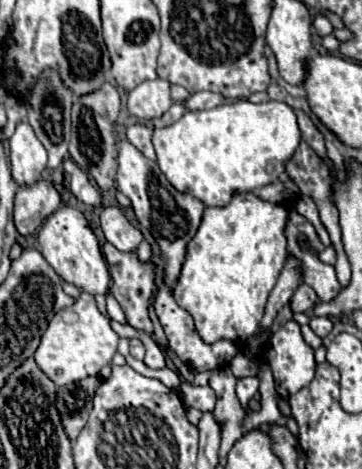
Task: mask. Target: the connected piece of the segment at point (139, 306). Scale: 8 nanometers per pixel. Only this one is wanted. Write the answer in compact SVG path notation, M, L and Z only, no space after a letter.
M105 242L103 244L103 256L107 260L109 266L109 274L113 278L113 286L111 286L111 294L115 296L115 300L119 302L119 306L123 308L129 324L137 330L143 330L147 334L153 332L153 324L149 318L149 304L151 304L151 296L155 290L155 264L149 262L141 262L137 256L137 250L133 252L121 252L117 248L113 248L113 244Z

